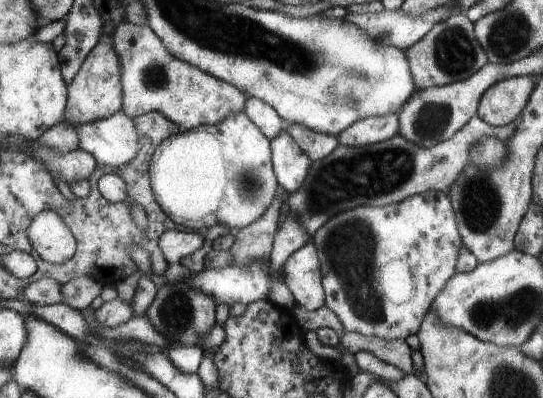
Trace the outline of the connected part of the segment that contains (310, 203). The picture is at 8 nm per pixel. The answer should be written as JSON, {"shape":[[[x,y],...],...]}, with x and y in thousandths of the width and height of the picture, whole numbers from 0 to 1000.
{"shape":[[[875,286],[834,347],[792,372],[772,369],[733,334],[683,367],[639,369],[624,362],[606,389],[575,410],[556,470],[525,490],[534,535],[575,606],[599,558],[639,525],[711,518],[786,477],[829,490],[832,467],[867,410],[869,372],[891,347],[915,347],[934,359],[959,309],[956,289],[934,314],[906,317]]]}

